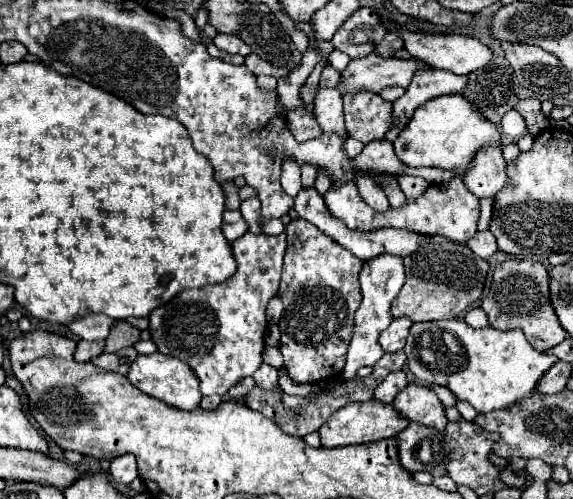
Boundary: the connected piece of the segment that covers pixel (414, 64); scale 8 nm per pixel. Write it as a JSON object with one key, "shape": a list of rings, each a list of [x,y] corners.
{"shape":[[[370,53],[362,59],[352,59],[348,67],[342,71],[338,91],[340,95],[358,93],[358,91],[372,91],[378,93],[384,87],[400,85],[408,87],[416,69],[428,67],[418,59],[384,59],[376,53]]]}

